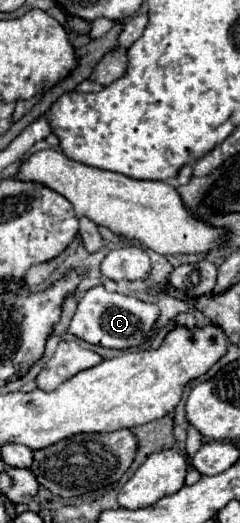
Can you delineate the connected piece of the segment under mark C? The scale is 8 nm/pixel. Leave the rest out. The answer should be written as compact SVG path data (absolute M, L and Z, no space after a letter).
M95 286L81 296L69 332L75 334L77 338L83 338L89 344L105 348L133 348L145 342L157 316L159 316L157 304L149 304L135 296L119 292L107 292L103 286Z

